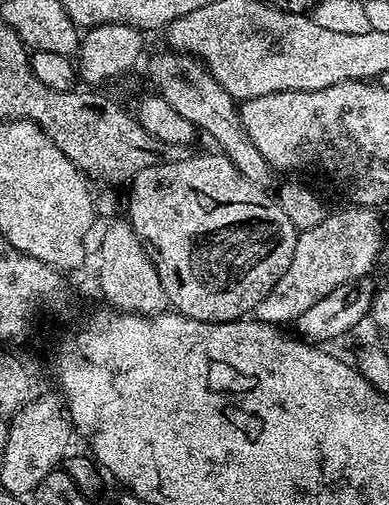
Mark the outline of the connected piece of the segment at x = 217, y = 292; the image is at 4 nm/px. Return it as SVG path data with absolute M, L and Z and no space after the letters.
M212 152L205 153L202 157L190 155L179 163L163 163L155 167L147 167L147 171L139 171L139 175L135 175L128 186L130 189L127 219L135 235L139 235L151 263L155 263L155 271L159 271L159 279L163 283L163 291L167 291L170 306L185 317L199 319L203 323L227 323L248 318L256 310L258 303L267 299L271 287L275 287L275 283L283 279L283 271L291 267L291 255L295 255L295 243L299 230L295 223L291 223L291 219L287 219L280 201L270 194L269 198L262 186L251 183L251 179L239 175L239 167L235 167L235 163L231 163L231 159L227 159L224 153Z

